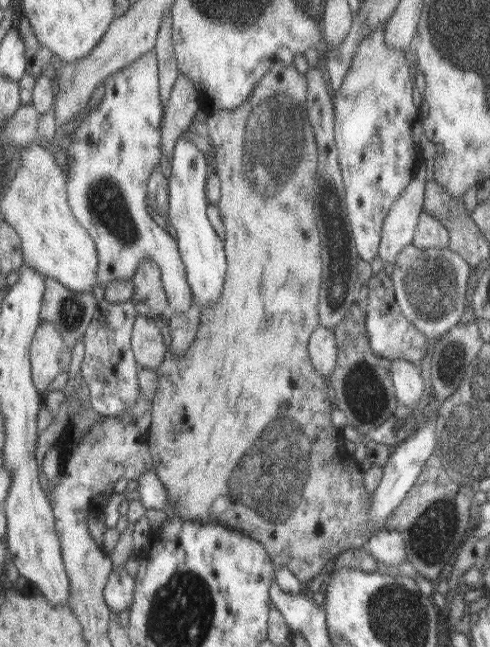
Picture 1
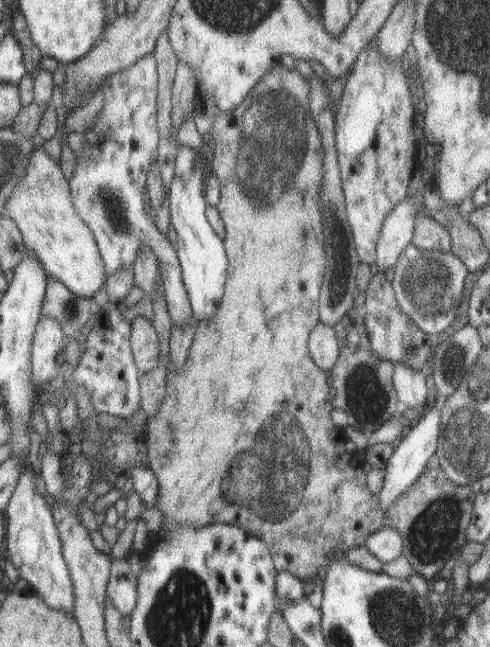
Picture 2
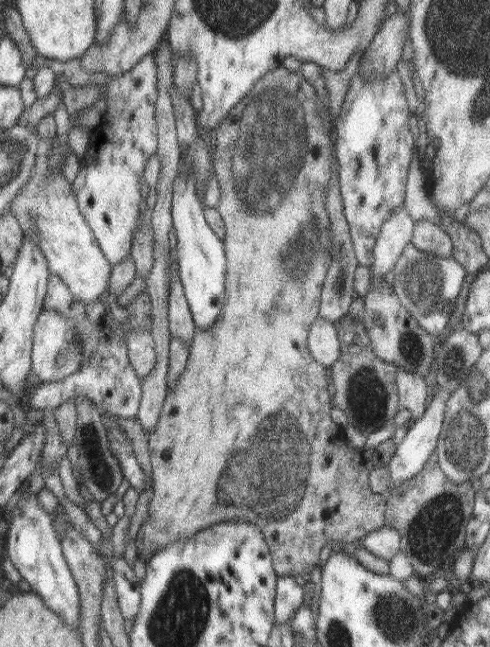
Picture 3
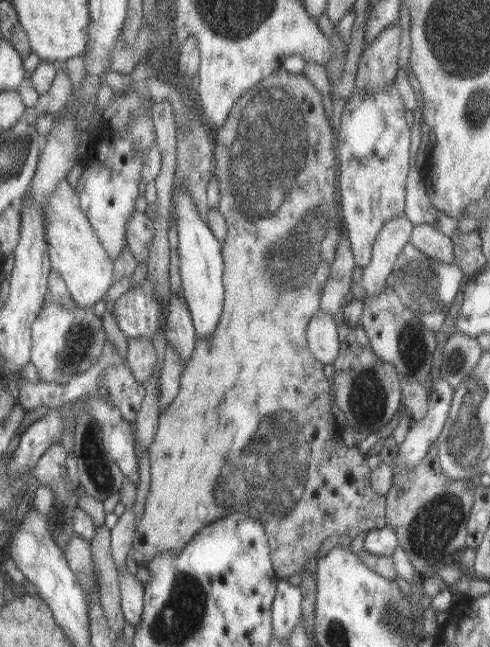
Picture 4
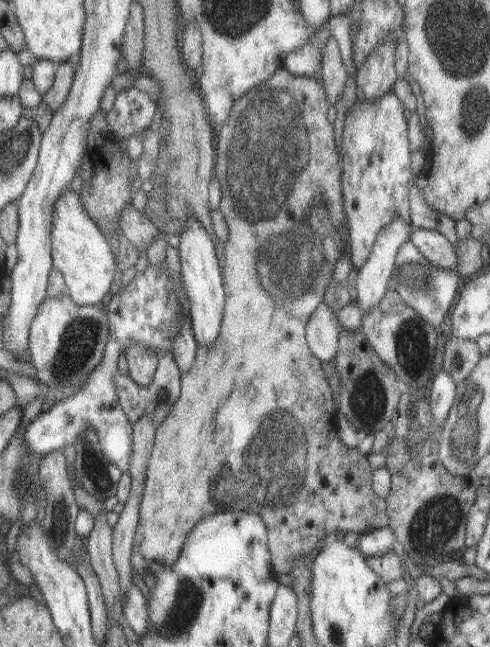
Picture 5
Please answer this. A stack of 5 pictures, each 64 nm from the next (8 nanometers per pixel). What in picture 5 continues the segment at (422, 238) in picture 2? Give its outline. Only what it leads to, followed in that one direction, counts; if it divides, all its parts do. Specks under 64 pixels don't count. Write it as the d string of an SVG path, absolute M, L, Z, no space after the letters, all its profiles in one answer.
M413 228L409 242L413 242L413 246L417 246L423 256L447 270L455 270L457 266L457 252L451 246L449 238L445 238L439 230L429 230L429 228Z

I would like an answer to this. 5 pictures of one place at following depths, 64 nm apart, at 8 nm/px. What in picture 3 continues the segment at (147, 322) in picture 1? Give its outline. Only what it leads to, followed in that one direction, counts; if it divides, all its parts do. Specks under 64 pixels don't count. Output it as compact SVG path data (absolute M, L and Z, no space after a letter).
M131 330L125 338L127 344L127 354L129 354L129 362L137 374L137 378L145 378L149 376L149 372L155 366L155 342L151 336L151 330L147 332L135 332Z

